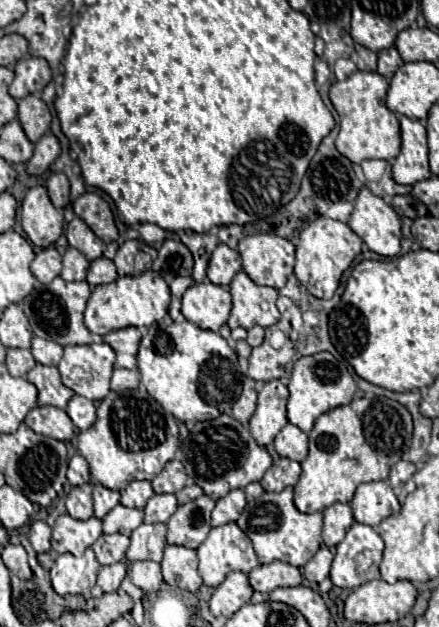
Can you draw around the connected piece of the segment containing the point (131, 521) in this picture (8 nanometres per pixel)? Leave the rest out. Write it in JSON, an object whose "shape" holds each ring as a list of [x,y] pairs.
{"shape":[[[117,505],[103,517],[103,531],[105,533],[123,533],[131,535],[143,523],[143,509],[129,509]]]}

